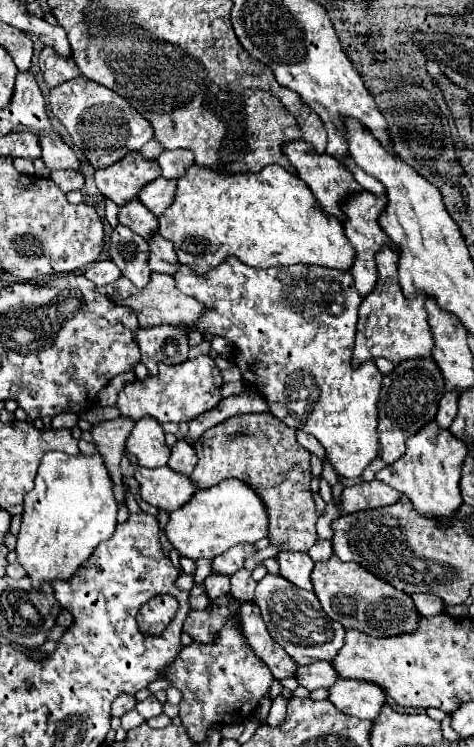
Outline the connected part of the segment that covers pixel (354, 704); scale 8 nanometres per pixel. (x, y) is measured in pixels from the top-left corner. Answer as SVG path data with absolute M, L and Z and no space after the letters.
M338 679L330 687L328 699L344 713L374 721L386 701L384 689L362 679Z

